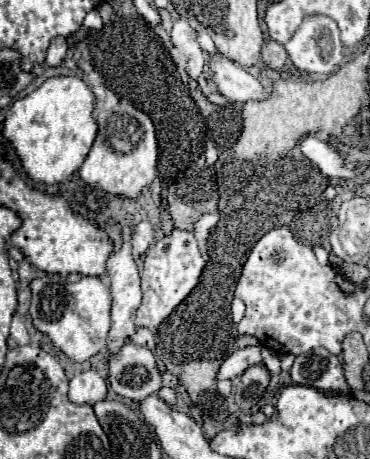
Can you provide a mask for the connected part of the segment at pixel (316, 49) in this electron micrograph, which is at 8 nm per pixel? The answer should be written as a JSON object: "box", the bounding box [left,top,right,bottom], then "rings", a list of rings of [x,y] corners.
{"box":[284,16,342,74],"rings":[[[304,16],[300,28],[292,34],[292,38],[284,44],[288,58],[292,60],[292,64],[302,70],[302,72],[310,72],[310,74],[330,74],[334,72],[342,60],[342,40],[340,40],[340,30],[338,24],[328,18],[328,16]]]}

